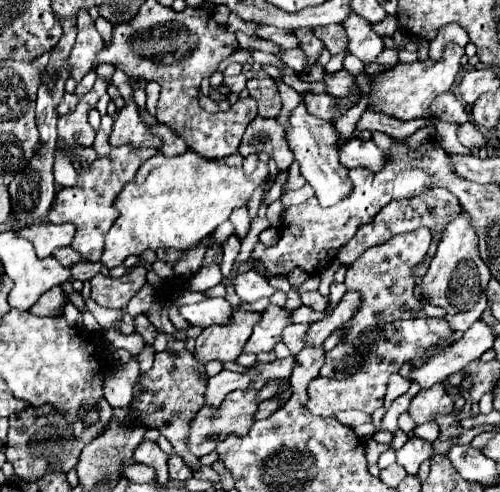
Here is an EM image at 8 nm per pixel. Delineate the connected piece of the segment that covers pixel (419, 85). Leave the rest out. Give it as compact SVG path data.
M448 44L444 48L444 54L438 60L426 58L426 60L414 60L410 64L398 64L396 68L392 68L390 72L382 72L380 76L376 76L376 80L372 80L372 88L370 88L370 106L374 106L376 112L384 112L388 116L400 118L400 120L414 120L414 118L424 118L428 122L432 122L432 126L436 128L436 136L438 136L438 144L446 150L446 152L462 152L462 154L470 154L470 150L466 146L462 146L456 138L456 124L440 124L436 120L436 116L430 112L430 104L436 96L444 94L446 90L450 90L452 82L456 80L456 74L460 72L462 60L464 56L464 48L460 48L458 44Z

